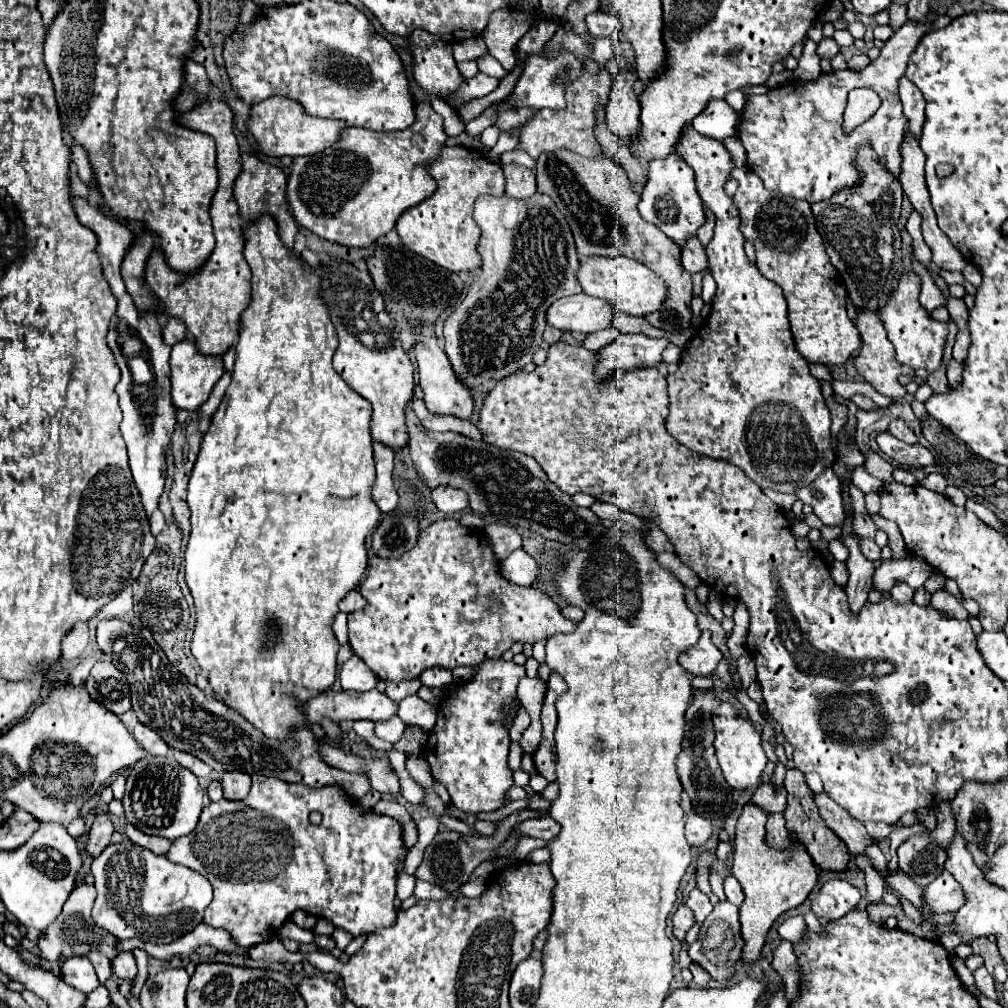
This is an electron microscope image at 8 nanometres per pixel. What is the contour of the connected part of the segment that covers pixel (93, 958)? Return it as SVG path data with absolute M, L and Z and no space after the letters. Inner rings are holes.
M90 950L90 952L88 952L88 960L94 964L100 984L104 984L104 982L106 982L106 980L112 976L110 958L108 958L106 954L100 954L100 950Z

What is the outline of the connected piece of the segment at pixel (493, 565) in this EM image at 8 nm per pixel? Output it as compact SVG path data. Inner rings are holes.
M454 518L436 520L424 528L412 550L400 558L380 558L368 550L368 572L360 584L360 594L366 598L366 608L348 614L350 646L354 654L380 680L414 680L426 668L480 666L484 660L500 658L514 642L536 644L560 632L572 632L574 622L560 614L560 608L534 586L516 586L500 574L500 562L488 544L486 532L466 528Z

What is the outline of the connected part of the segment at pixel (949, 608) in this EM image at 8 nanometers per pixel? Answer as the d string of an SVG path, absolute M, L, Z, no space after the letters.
M938 590L938 592L932 594L932 606L938 608L938 610L946 610L952 616L968 616L962 602L946 590Z

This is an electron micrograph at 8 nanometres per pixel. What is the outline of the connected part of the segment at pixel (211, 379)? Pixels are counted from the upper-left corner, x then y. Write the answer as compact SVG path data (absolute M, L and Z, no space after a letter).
M184 338L184 342L172 346L172 356L170 356L170 370L172 370L172 402L176 408L186 408L186 410L196 410L200 408L214 384L222 378L224 374L224 362L222 358L212 358L212 356L204 356L196 350L196 344L192 342L192 338Z

